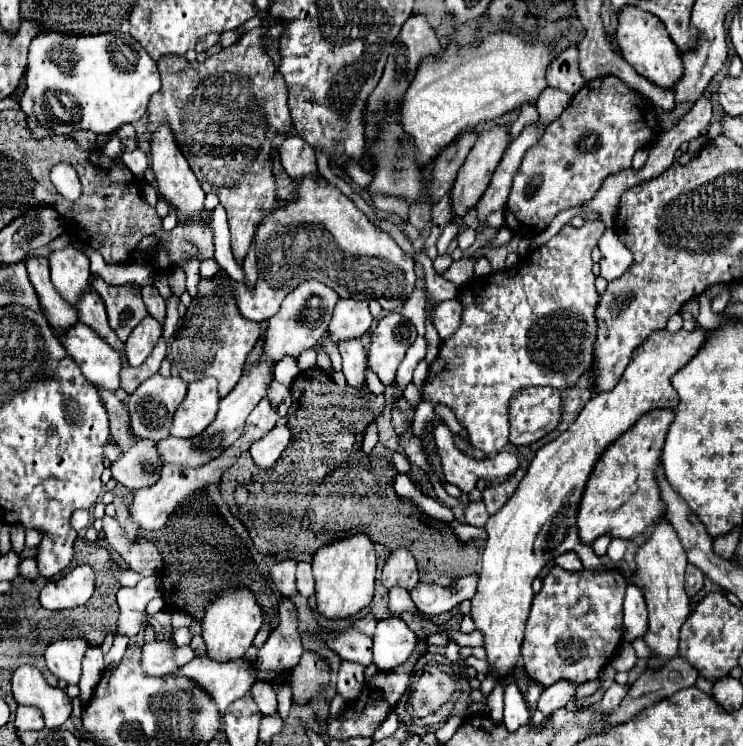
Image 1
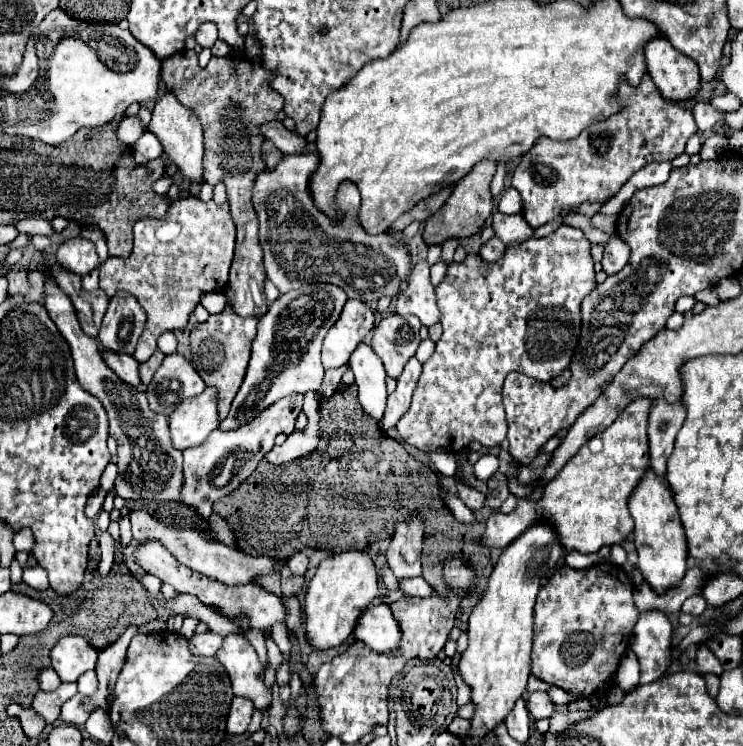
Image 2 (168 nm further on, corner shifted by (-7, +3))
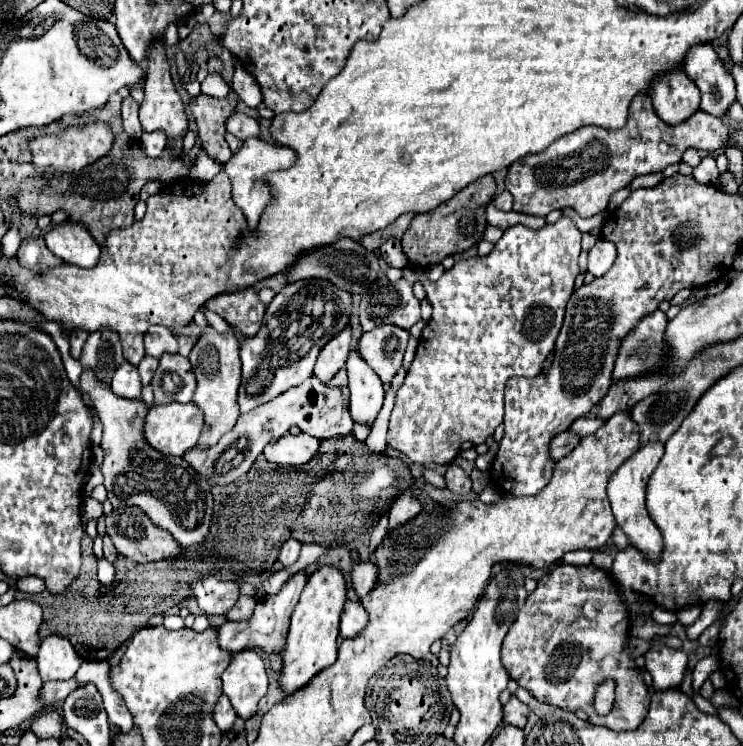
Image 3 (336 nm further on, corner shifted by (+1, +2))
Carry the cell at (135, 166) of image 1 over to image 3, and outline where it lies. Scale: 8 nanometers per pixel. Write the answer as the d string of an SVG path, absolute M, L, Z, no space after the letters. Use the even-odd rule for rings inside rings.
M144 132L142 138L140 138L140 144L142 144L142 150L150 156L150 158L156 158L162 154L162 150L166 148L166 136L162 132Z

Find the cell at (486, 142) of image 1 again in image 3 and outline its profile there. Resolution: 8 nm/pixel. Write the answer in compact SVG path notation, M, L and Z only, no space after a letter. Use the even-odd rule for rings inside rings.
M482 176L476 182L462 188L454 198L440 204L438 208L424 214L416 214L410 228L402 236L402 248L408 256L408 262L416 268L430 268L432 264L442 262L444 256L460 254L468 250L472 244L478 244L486 228L484 210L486 210L488 200L494 196L494 192L496 192L494 178Z

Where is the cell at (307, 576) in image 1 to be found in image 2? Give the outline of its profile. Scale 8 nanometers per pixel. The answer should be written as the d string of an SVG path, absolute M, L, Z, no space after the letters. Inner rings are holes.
M294 553L290 559L288 559L288 567L292 569L294 575L304 575L306 569L308 569L308 557L304 553Z

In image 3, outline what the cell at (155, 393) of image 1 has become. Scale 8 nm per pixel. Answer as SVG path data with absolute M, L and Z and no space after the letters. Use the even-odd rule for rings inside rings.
M162 354L160 366L150 382L154 392L154 406L170 402L190 402L196 390L196 378L188 358L180 354Z

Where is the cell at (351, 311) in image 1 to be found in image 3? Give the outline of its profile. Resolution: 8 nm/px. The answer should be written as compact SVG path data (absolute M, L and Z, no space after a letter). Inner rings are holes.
M352 326L344 328L344 332L338 332L338 336L334 336L334 340L326 342L326 348L322 348L322 352L318 354L314 368L314 374L322 382L328 382L340 368L344 368L350 342L352 342Z

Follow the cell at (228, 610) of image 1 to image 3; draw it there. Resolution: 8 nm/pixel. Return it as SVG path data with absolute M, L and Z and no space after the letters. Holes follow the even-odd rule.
M244 650L232 654L228 668L222 674L224 694L230 698L236 714L240 718L252 718L258 710L260 698L268 690L268 676L264 670L264 660L256 650Z

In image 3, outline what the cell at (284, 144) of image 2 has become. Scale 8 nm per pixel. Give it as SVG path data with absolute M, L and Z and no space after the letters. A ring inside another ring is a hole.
M232 114L226 122L226 128L230 134L234 134L240 140L248 140L248 138L260 138L260 122L256 118L250 118L246 114Z

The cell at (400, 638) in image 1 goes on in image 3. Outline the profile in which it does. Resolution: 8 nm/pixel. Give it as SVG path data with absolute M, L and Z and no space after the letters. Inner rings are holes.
M348 600L340 618L340 636L354 638L358 636L358 632L362 632L362 628L366 628L366 624L368 624L368 612L364 610L364 606L360 602Z

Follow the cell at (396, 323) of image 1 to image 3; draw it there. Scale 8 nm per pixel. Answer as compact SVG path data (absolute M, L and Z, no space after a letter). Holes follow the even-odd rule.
M386 324L364 332L358 344L358 352L372 366L372 370L380 376L382 382L392 382L394 374L402 364L408 340L408 330Z

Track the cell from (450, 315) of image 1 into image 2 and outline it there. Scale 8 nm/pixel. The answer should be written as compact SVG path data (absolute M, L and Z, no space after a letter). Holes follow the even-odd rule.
M420 261L414 265L408 277L408 289L398 295L394 313L416 315L422 325L430 327L440 321L440 311L434 299L434 285L428 277L428 263Z

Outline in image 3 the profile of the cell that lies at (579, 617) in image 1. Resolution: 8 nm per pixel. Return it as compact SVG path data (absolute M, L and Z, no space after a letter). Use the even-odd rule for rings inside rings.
M558 564L538 580L538 588L518 612L502 646L502 664L518 686L530 690L540 702L570 712L584 710L588 720L598 726L634 730L648 712L650 692L636 672L634 660L628 660L628 610L618 594L618 584L606 570L594 564ZM588 600L596 600L598 606L598 616L592 620L584 616L584 604ZM608 678L616 682L616 698L608 716L600 716L594 710L594 694Z

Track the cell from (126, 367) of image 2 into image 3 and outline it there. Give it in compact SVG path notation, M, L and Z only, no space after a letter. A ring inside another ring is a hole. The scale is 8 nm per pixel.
M122 362L118 366L118 370L114 372L114 376L112 376L110 388L122 398L140 398L142 384L140 384L136 366L132 366L128 362Z

